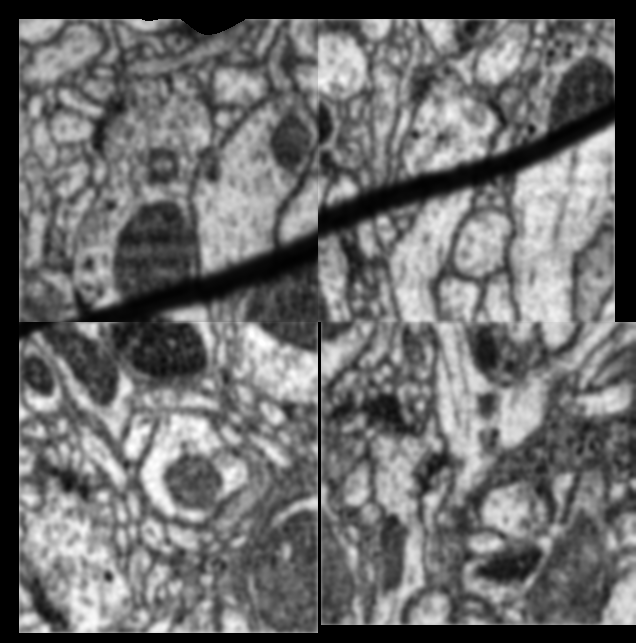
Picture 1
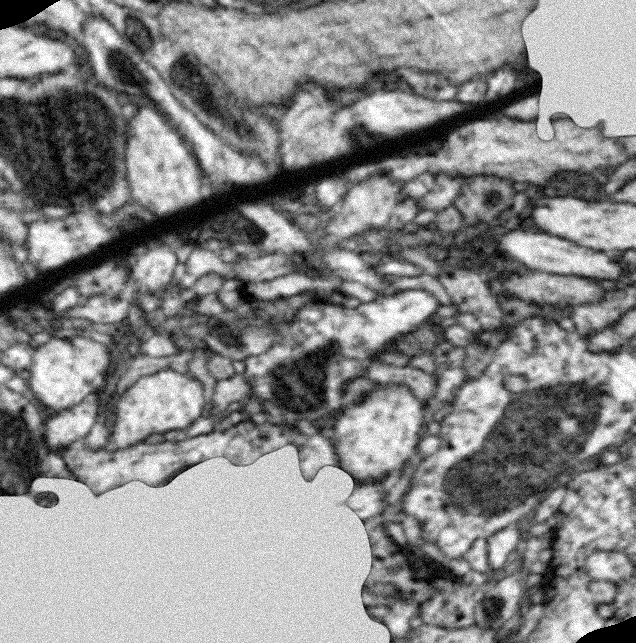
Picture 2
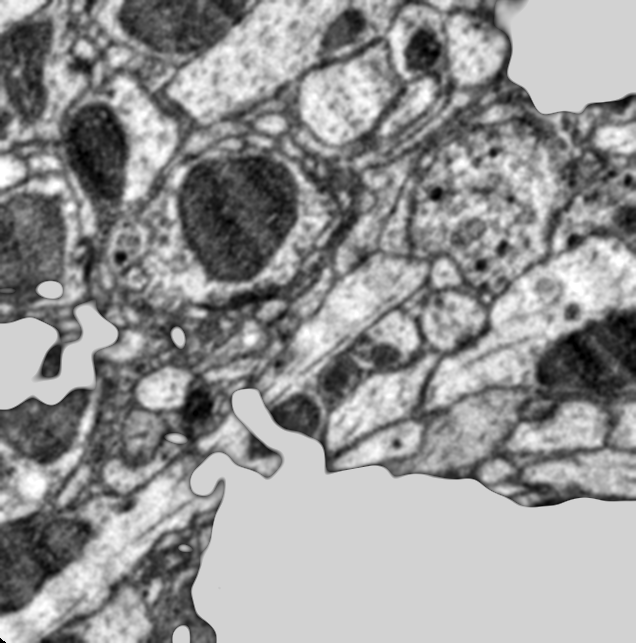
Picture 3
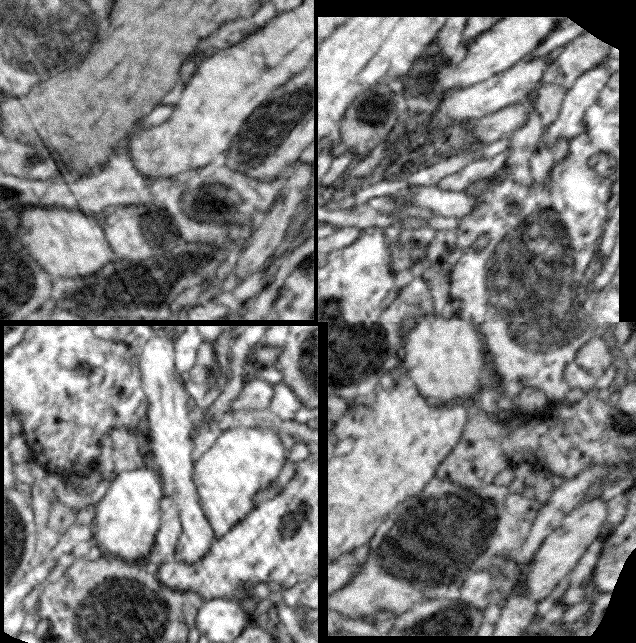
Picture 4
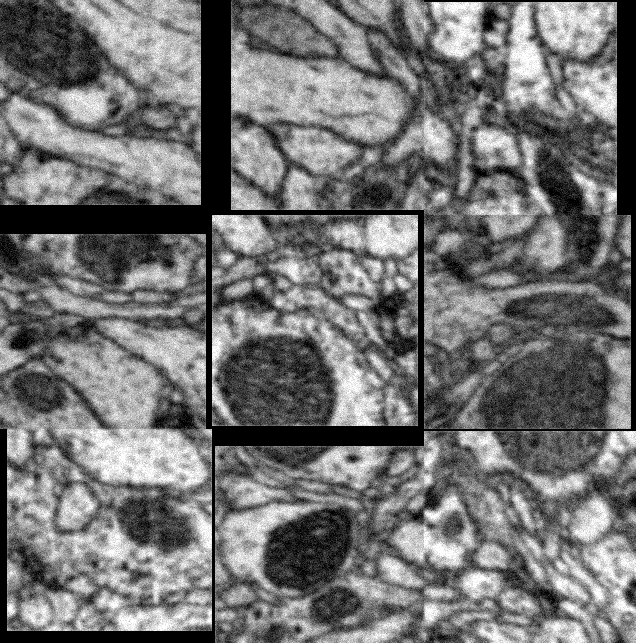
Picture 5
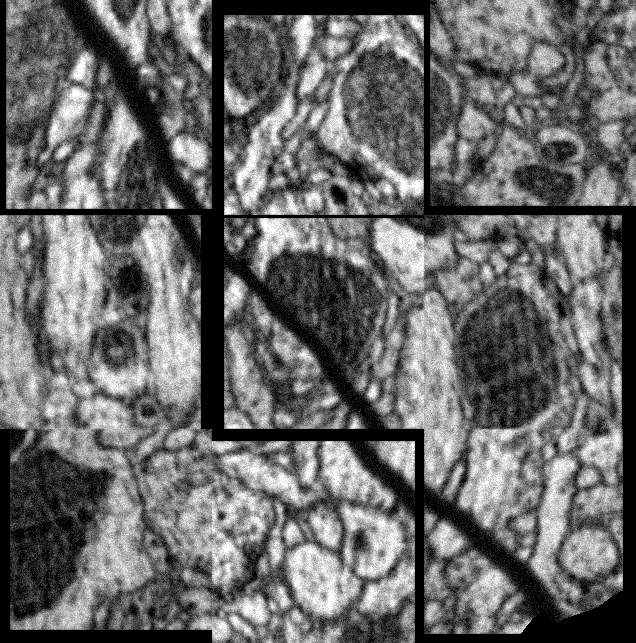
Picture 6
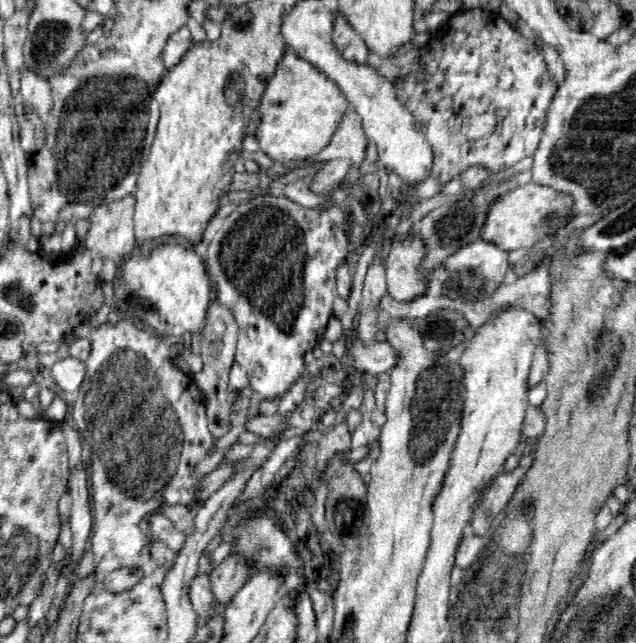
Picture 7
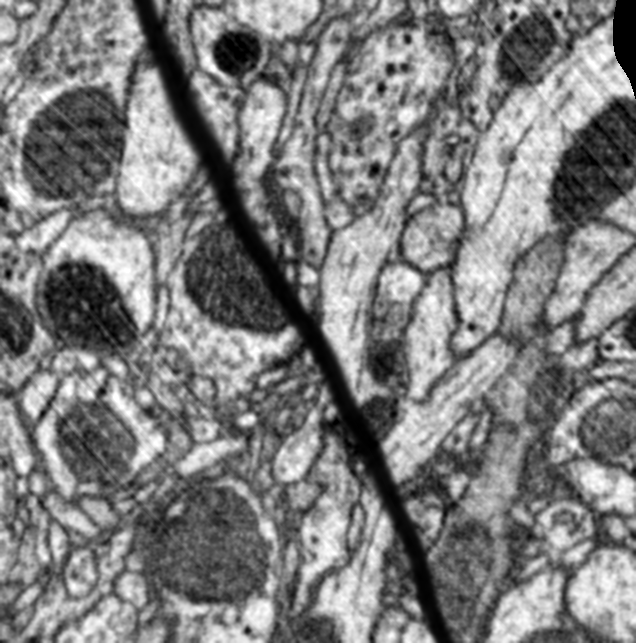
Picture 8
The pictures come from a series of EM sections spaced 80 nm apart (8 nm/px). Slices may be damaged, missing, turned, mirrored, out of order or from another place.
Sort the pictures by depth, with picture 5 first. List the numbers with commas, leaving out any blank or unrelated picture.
5, 1, 8, 3, 6, 7, 4, 2

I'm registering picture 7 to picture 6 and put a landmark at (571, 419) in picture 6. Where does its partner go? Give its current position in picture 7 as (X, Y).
(69, 56)

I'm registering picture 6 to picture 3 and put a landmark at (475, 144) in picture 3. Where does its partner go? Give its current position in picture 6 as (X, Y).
(255, 534)

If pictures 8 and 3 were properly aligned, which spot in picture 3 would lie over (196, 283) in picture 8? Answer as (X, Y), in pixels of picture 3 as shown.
(189, 189)

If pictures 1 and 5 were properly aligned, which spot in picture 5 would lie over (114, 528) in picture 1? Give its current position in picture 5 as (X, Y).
(491, 618)

